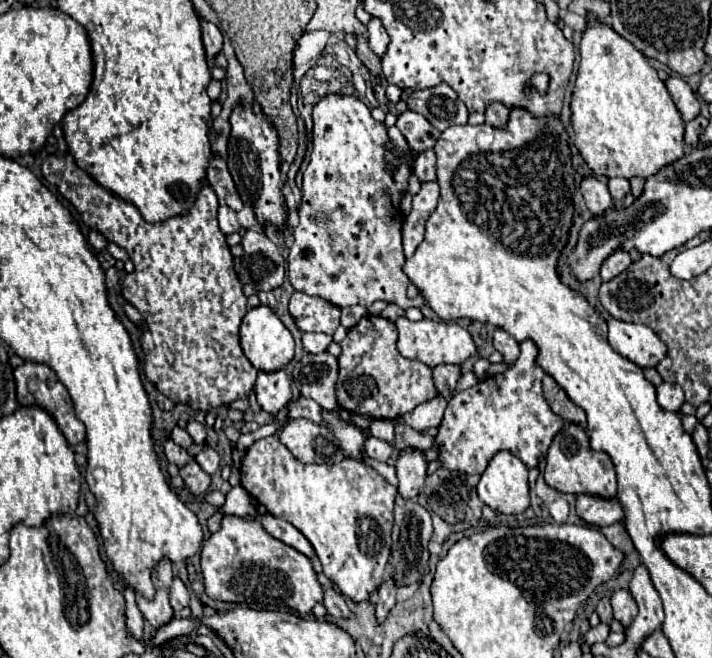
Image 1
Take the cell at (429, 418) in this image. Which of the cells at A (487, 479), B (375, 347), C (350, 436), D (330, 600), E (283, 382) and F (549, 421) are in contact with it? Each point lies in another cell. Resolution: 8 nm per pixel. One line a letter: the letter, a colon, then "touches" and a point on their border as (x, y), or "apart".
A: apart
B: touches (413, 408)
C: apart
D: apart
E: apart
F: touches (443, 413)

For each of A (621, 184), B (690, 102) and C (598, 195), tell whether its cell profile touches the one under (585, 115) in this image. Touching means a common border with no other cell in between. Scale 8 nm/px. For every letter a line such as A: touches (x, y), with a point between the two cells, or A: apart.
A: touches (619, 176)
B: touches (673, 102)
C: touches (600, 177)

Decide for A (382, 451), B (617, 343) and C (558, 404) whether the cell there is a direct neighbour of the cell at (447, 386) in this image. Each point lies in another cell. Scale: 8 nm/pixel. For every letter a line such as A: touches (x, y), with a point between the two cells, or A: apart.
A: apart
B: apart
C: apart

